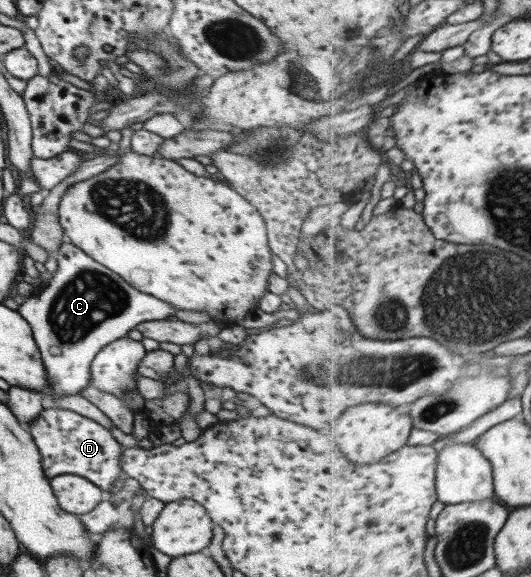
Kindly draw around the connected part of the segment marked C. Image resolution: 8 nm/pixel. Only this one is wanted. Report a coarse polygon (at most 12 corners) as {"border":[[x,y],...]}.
{"border":[[68,242],[17,314],[52,394],[79,395],[103,346],[167,302]]}

